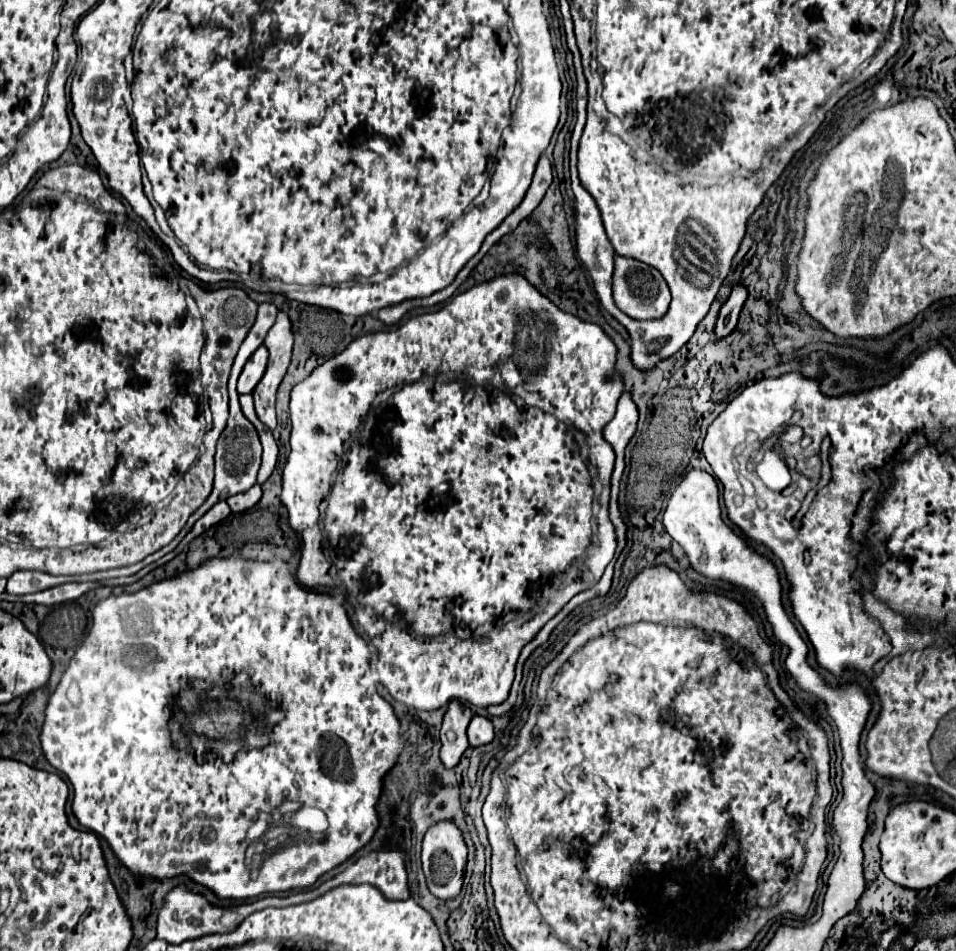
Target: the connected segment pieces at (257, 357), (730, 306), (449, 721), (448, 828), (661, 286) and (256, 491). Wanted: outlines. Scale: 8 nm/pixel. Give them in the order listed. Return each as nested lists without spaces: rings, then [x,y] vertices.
[[[263,345],[253,353],[253,357],[247,361],[247,365],[243,367],[243,373],[239,377],[239,383],[237,383],[237,391],[243,395],[243,393],[253,393],[253,389],[257,387],[257,383],[261,381],[263,373],[265,373],[265,367],[267,367],[269,353]]]
[[[735,285],[729,299],[723,303],[723,307],[719,311],[719,319],[715,323],[715,337],[717,339],[727,337],[735,329],[737,317],[739,317],[739,311],[741,311],[745,299],[747,299],[747,289],[743,285]]]
[[[459,701],[449,703],[449,709],[443,717],[443,725],[439,731],[441,743],[443,743],[441,761],[447,769],[453,769],[459,763],[465,749],[469,747],[465,731],[467,731],[467,723],[471,721],[471,717],[473,717],[473,711],[467,705]]]
[[[437,821],[431,825],[423,837],[423,851],[421,851],[423,871],[427,877],[429,891],[439,899],[453,899],[459,895],[463,885],[463,873],[467,863],[467,845],[463,841],[461,829],[453,821]]]
[[[617,257],[615,275],[613,275],[613,299],[625,315],[631,315],[631,319],[647,321],[647,319],[661,319],[667,313],[671,303],[671,293],[659,271],[647,267],[645,263],[639,263],[637,259]]]
[[[253,485],[251,489],[247,489],[239,495],[231,495],[231,499],[227,499],[227,503],[229,503],[233,513],[241,513],[241,511],[251,509],[259,499],[261,499],[261,487]]]

